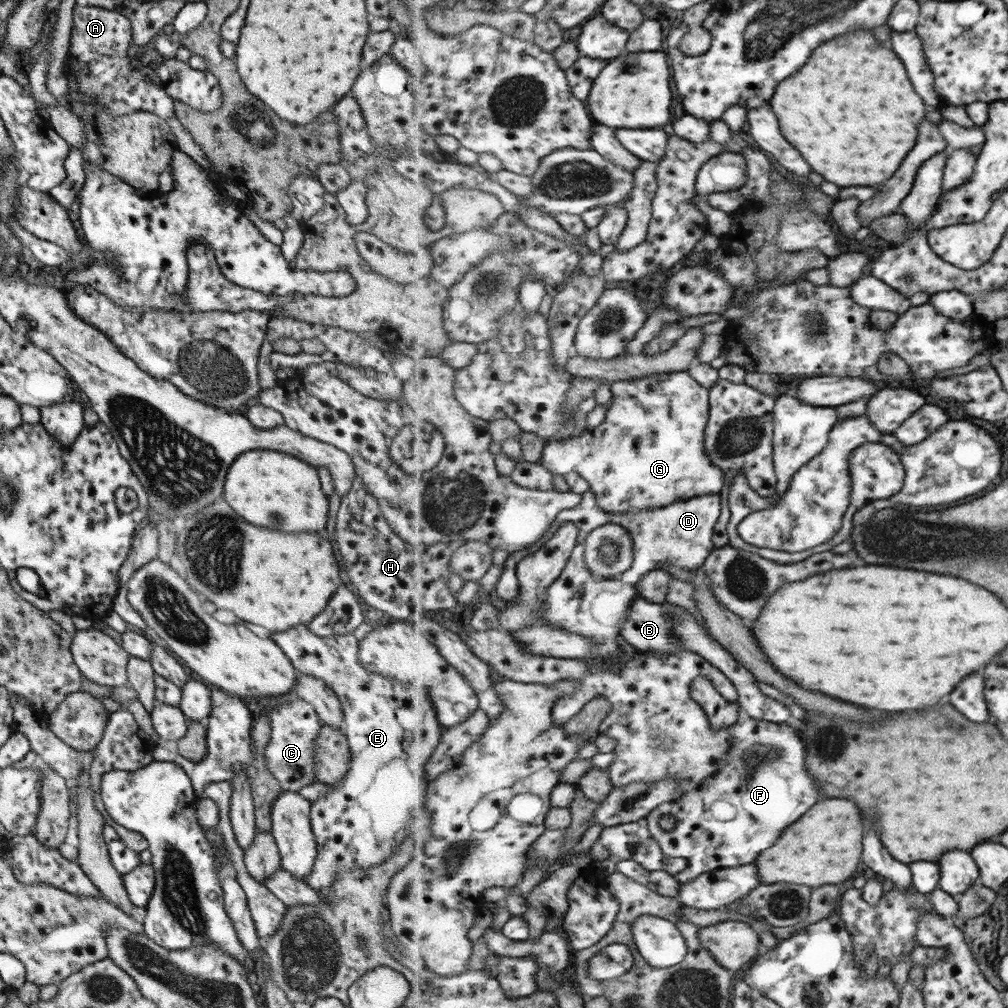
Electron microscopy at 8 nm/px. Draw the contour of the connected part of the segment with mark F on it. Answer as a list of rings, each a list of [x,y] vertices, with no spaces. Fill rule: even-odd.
[[[750,717],[735,723],[730,731],[732,741],[722,767],[698,789],[685,793],[681,800],[663,804],[646,817],[652,837],[659,842],[665,856],[688,860],[687,868],[674,876],[682,885],[713,870],[755,863],[761,853],[771,848],[777,838],[821,798],[819,784],[811,778],[805,766],[806,750],[802,736],[791,722],[779,724]],[[663,814],[675,816],[675,830],[665,832],[659,828]]]

